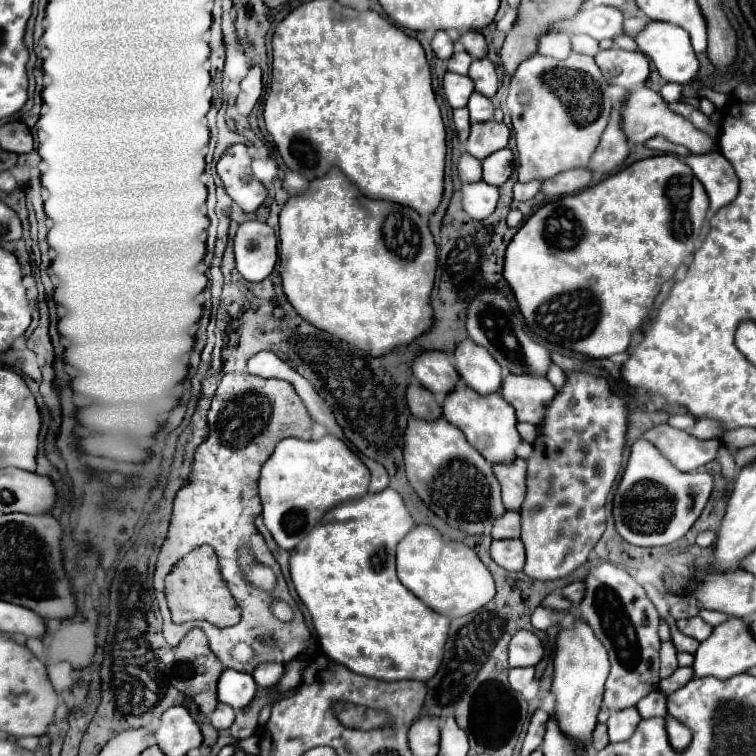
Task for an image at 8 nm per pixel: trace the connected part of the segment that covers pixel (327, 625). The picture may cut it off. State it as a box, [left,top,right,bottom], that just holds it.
[290,489,449,681]

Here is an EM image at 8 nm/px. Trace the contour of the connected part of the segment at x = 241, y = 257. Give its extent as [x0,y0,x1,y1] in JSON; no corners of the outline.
[235,221,277,283]

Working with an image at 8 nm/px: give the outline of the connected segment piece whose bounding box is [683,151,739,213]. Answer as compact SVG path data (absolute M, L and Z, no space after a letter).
M709 151L705 155L687 155L683 159L695 173L695 177L707 189L711 201L711 213L729 205L739 193L739 179L733 171L733 165L719 153Z

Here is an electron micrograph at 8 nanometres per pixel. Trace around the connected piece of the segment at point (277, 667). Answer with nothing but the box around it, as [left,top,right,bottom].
[251,663,283,687]

